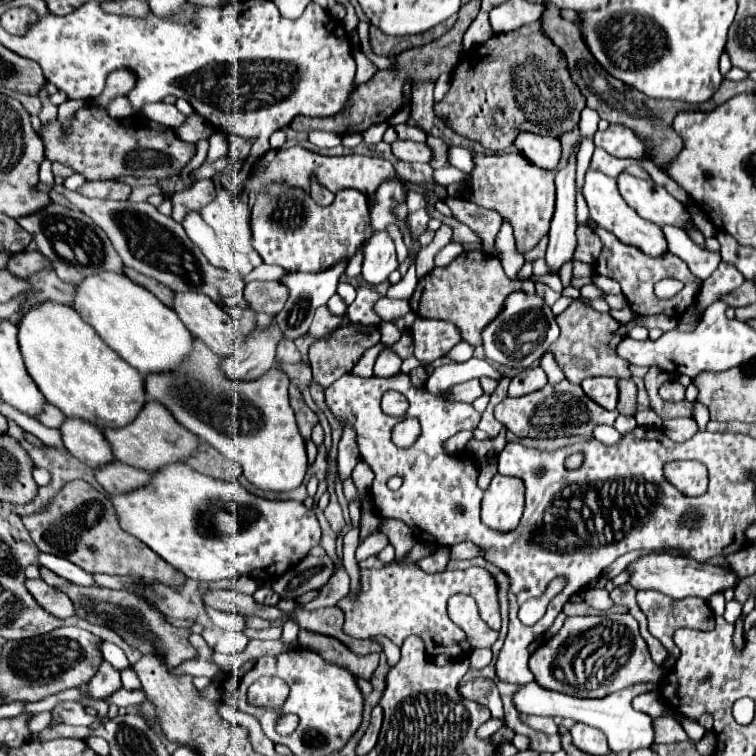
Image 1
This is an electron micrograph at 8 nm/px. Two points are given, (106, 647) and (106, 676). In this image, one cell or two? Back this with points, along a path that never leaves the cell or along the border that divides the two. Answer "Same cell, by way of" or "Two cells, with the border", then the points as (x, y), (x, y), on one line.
Two cells, with the border (104, 659), (108, 663), (111, 663), (112, 667), (115, 667), (117, 670), (120, 671)

